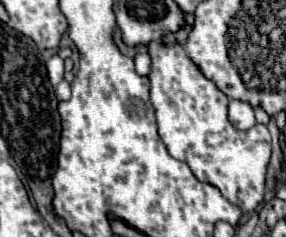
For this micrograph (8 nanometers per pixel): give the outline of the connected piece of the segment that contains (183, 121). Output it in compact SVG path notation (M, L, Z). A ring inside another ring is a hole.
M148 43L152 57L150 79L150 101L156 109L158 133L168 153L184 161L196 179L212 183L220 193L238 205L244 213L254 211L266 189L266 171L270 163L270 133L262 124L250 131L238 131L228 121L228 97L202 75L198 65L188 57L182 43Z

